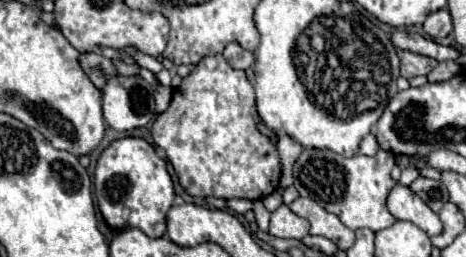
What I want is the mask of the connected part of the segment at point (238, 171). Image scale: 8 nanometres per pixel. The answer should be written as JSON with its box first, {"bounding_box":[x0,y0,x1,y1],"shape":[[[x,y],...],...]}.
{"bounding_box":[151,55,281,199],"shape":[[[223,55],[203,57],[195,69],[183,77],[181,85],[173,91],[173,99],[167,111],[155,117],[151,135],[157,147],[161,147],[173,165],[181,187],[191,197],[221,197],[221,199],[263,199],[279,187],[281,159],[277,151],[277,137],[263,135],[257,129],[259,115],[255,107],[255,89],[245,71],[233,69]]]}

